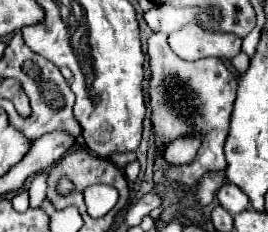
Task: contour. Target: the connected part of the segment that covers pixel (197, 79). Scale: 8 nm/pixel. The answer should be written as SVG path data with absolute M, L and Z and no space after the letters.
M153 34L149 38L149 66L151 66L151 82L149 82L149 96L151 96L151 122L157 136L157 146L163 150L165 144L183 136L187 132L199 130L205 132L203 146L199 150L199 158L195 158L187 166L169 166L167 178L179 182L185 188L193 188L199 180L209 172L225 170L225 156L223 146L229 134L229 118L233 112L237 80L225 68L219 58L205 58L197 62L181 60L167 44L167 34Z

